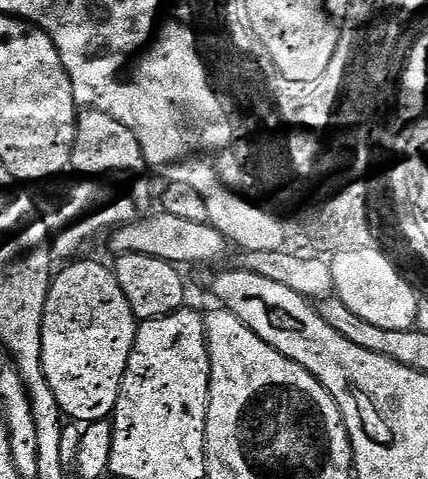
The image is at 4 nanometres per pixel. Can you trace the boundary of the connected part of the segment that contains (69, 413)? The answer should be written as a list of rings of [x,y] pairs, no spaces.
[[[80,259],[75,263],[67,264],[65,267],[62,267],[59,273],[57,270],[56,276],[50,282],[50,294],[44,307],[44,323],[42,324],[42,362],[44,363],[44,375],[48,379],[48,387],[52,387],[52,395],[56,395],[56,403],[61,407],[63,414],[74,423],[104,421],[113,414],[139,327],[139,322],[134,316],[132,307],[128,307],[128,299],[124,299],[124,291],[120,291],[120,283],[116,279],[113,268],[109,264],[101,265],[98,261],[86,260]]]

